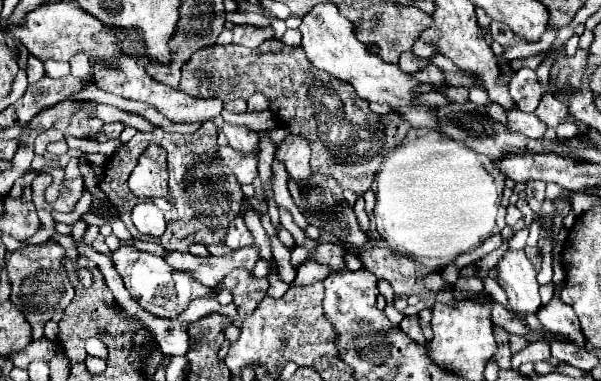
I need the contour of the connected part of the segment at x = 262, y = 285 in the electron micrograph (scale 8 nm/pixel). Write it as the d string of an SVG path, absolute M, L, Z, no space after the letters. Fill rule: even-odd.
M233 270L233 274L229 274L223 284L227 284L225 290L233 294L233 302L237 306L241 322L245 322L247 314L251 314L257 308L257 302L261 302L255 298L263 298L269 288L267 278L255 278L247 270Z

